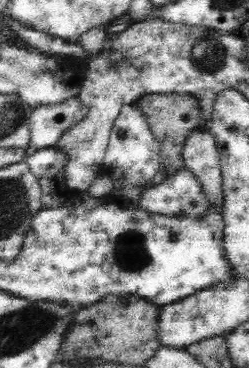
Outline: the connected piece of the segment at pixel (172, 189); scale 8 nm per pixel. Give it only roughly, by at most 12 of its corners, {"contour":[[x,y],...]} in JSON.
{"contour":[[185,167],[140,191],[138,206],[196,217],[209,201]]}

